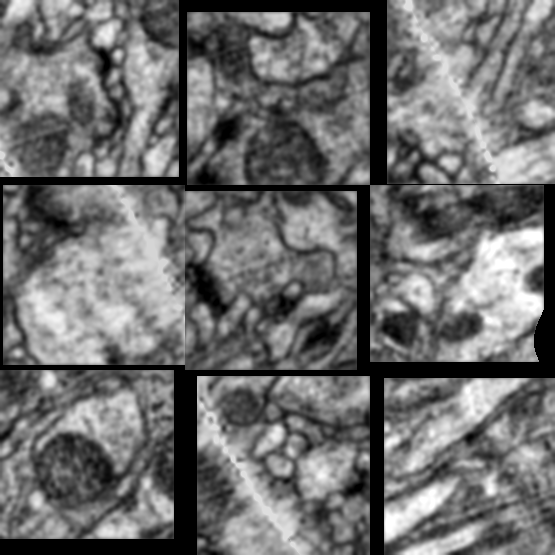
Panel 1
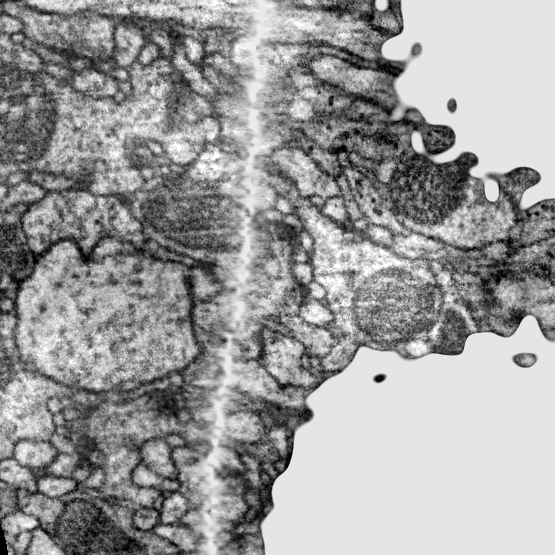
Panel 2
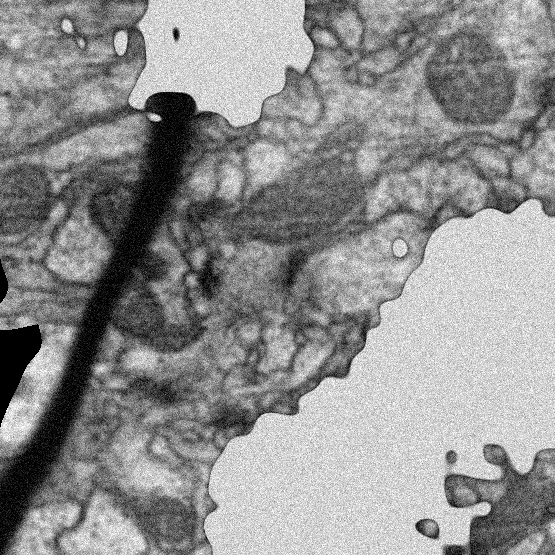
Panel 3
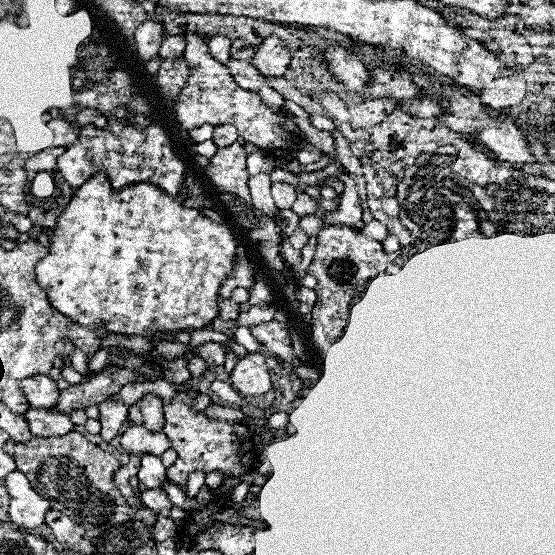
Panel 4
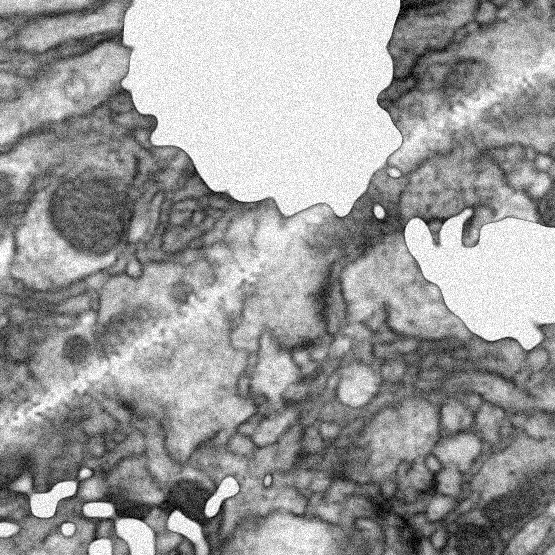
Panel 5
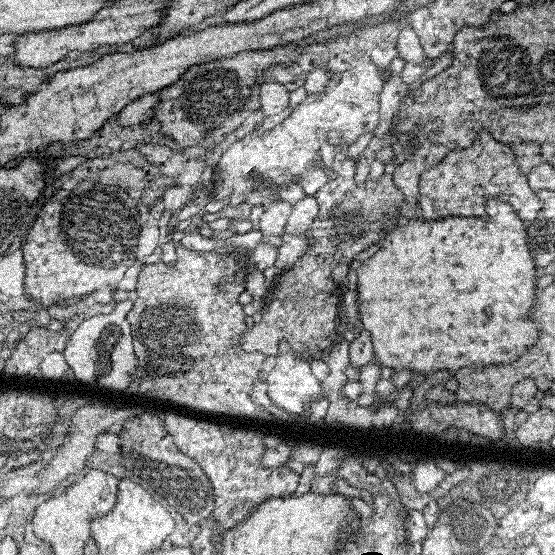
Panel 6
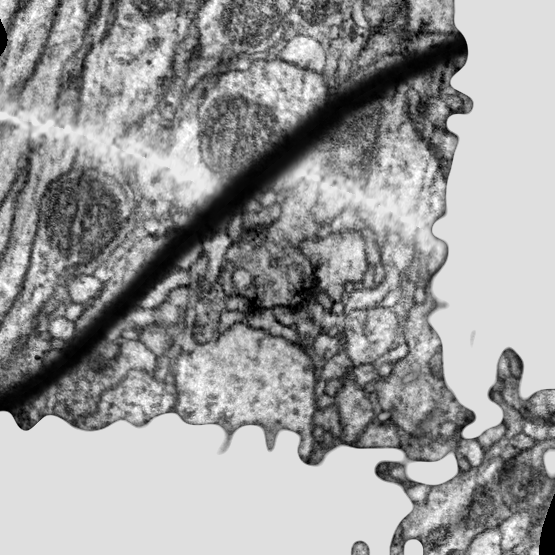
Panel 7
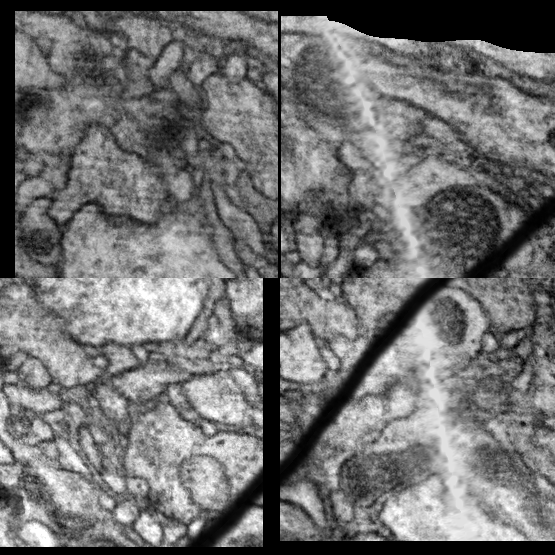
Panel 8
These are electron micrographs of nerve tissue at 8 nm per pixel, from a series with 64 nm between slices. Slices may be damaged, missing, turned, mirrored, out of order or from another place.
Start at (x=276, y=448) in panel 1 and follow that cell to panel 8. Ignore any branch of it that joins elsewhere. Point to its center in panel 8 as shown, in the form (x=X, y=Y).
(x=151, y=532)

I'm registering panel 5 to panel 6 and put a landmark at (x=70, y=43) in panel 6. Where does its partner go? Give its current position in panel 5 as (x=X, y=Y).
(x=61, y=31)

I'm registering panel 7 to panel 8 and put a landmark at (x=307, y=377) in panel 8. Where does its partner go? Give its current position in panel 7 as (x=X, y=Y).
(x=361, y=252)

